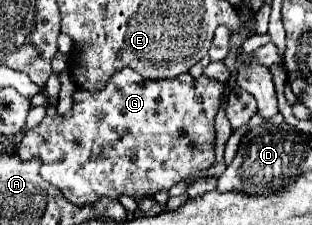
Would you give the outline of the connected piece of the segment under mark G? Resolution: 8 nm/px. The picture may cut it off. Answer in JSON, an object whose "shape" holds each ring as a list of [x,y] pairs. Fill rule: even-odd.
{"shape":[[[122,68],[108,80],[102,92],[90,94],[76,90],[72,98],[72,114],[56,114],[54,118],[46,116],[38,128],[26,132],[16,156],[20,160],[40,156],[40,176],[60,188],[72,204],[84,206],[96,204],[100,198],[118,200],[120,196],[130,196],[134,200],[150,198],[160,188],[168,190],[180,180],[192,180],[194,174],[204,172],[214,164],[214,116],[220,108],[222,88],[224,84],[216,80],[206,80],[206,76],[196,80],[188,72],[170,80],[146,80],[132,68]]]}

